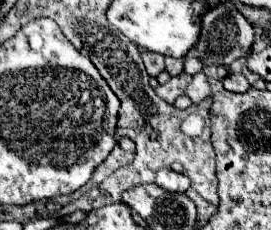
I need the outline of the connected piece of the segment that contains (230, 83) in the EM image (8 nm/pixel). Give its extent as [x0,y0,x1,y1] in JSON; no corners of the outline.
[222,74,250,92]

